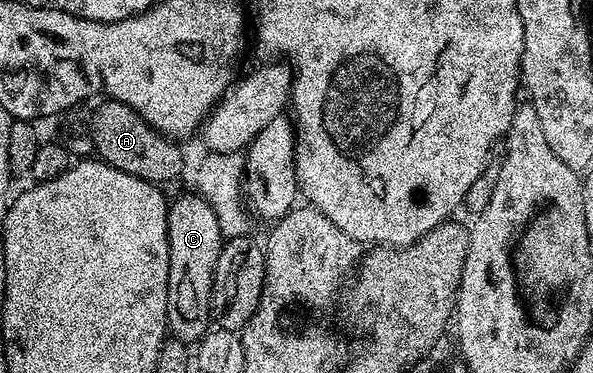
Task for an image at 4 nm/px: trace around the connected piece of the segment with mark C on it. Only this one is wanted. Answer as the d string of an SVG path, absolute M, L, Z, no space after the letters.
M191 194L180 195L176 200L173 198L168 209L168 331L185 345L195 344L210 330L214 273L226 242L212 206L203 195Z

